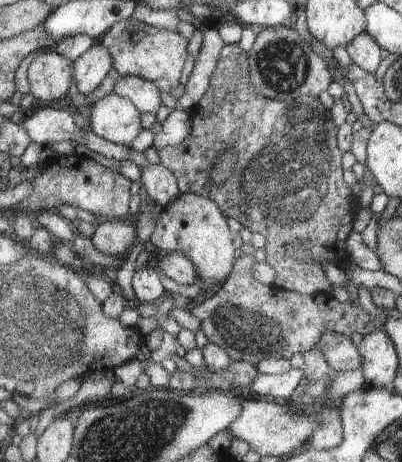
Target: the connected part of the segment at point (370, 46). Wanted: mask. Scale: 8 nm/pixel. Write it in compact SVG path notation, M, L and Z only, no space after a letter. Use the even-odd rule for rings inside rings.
M365 31L347 45L346 51L355 64L360 65L369 73L375 73L384 59L385 50L371 33Z

